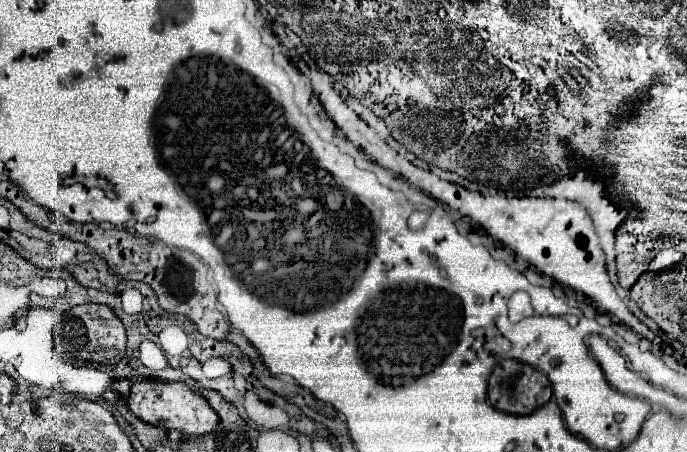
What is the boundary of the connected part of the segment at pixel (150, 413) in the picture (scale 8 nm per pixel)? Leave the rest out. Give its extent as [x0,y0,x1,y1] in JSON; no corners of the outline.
[127,380,217,436]

